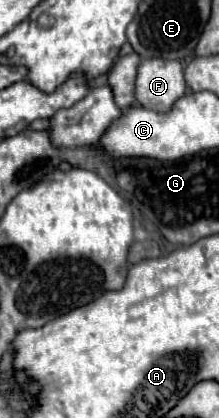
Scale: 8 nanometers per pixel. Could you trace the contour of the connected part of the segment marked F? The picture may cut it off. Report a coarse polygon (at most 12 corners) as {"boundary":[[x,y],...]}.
{"boundary":[[140,60],[136,102],[166,112],[184,96],[176,60]]}

